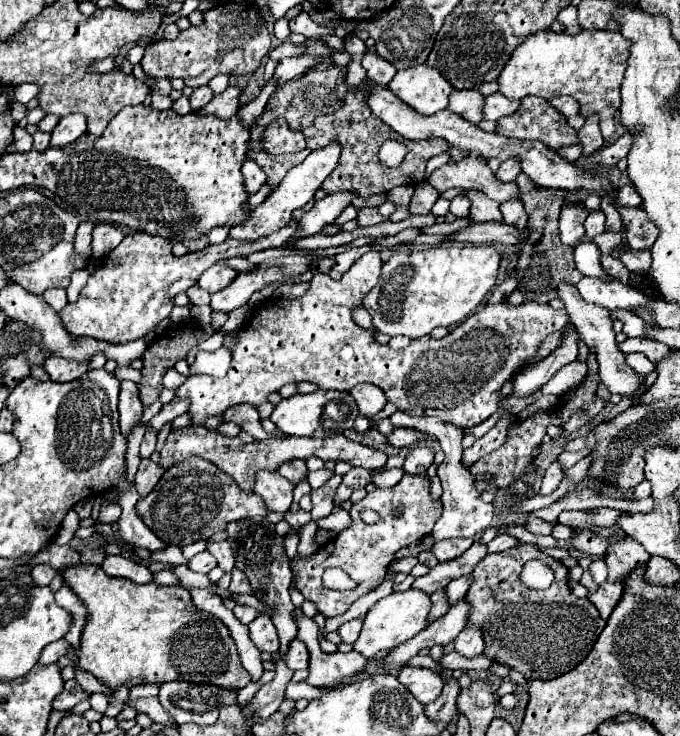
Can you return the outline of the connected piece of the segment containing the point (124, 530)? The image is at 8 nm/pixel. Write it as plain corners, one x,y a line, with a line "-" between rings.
126,478
120,480
118,488
122,490
122,496
120,496
120,502
118,502
122,506
122,516
118,520
118,534
120,534
120,538
124,542
128,542
128,544
146,548
150,552
162,550
166,544
160,542
160,538
152,530
148,530
144,526
144,522
138,518
138,514
134,510
136,502
140,500
140,496
136,494
136,490
126,486

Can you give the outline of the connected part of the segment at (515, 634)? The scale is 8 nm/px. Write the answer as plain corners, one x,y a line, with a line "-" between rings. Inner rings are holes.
518,542
518,546
500,554
486,554
472,570
472,584
468,588
466,602
472,606
468,612
468,624
476,626
484,636
484,644
486,644
484,656
502,666
518,670
526,680
536,680
536,678
552,680
576,668
590,654
596,638
606,626
606,622
600,618
598,610
590,600
580,600
572,594
568,586
568,568
560,560
544,554
540,546
528,544
528,542
-
532,558
542,560
542,564
550,566
556,574
554,582
546,588
546,592
530,590
520,580
522,564

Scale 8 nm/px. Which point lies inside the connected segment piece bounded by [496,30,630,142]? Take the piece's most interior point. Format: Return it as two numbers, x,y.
590,66

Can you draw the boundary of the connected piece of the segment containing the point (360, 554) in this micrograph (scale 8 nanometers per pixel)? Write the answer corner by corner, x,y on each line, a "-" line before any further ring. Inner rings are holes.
404,474
396,486
376,488
373,492
368,493
362,502
354,504
350,510
352,526
348,530
344,530
334,540
330,540
328,544
318,548
318,552
314,552
310,558
298,558
298,556
294,558
292,572
296,574
296,588
304,594
304,598
312,600
318,606
318,610
326,618
330,618
330,616
344,614
356,598
374,590
378,586
380,578
384,578
388,564
394,560
394,554
398,550
410,546
412,542
428,536
432,532
436,518
440,518
440,514
442,514
440,500
432,500
432,498
428,500
426,492
430,492
430,478
428,476
-
367,508
372,508
382,516
382,520
378,524
370,526
360,520
360,510
-
398,508
400,508
400,514
394,514
-
364,552
374,552
374,554
370,554
370,558
364,558
-
330,566
342,568
356,582
356,588
346,590
346,592
324,588
322,574

